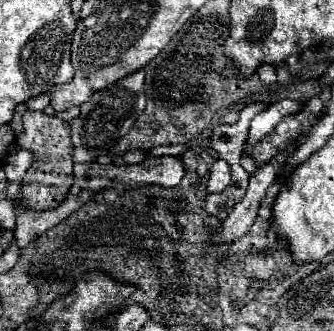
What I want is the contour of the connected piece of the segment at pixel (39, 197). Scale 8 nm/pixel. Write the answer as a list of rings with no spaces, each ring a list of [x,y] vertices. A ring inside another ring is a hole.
[[[28,109],[22,115],[24,121],[24,131],[18,135],[16,143],[22,145],[24,149],[32,149],[34,151],[34,161],[24,177],[22,183],[22,191],[16,197],[16,201],[20,201],[20,205],[16,209],[38,209],[38,211],[46,211],[52,207],[58,207],[68,189],[72,187],[74,175],[72,175],[72,141],[70,141],[70,125],[58,117],[48,117],[42,111],[32,111]],[[28,183],[38,183],[38,185],[28,185]]]

